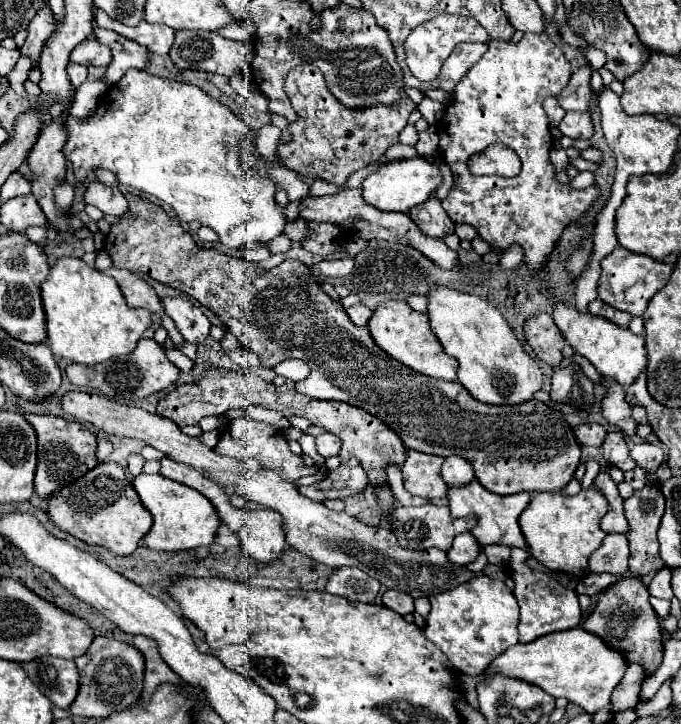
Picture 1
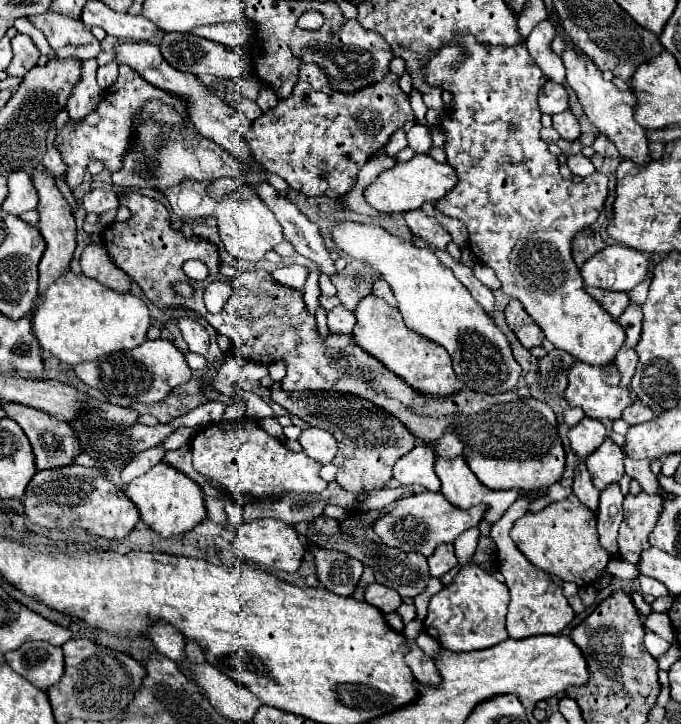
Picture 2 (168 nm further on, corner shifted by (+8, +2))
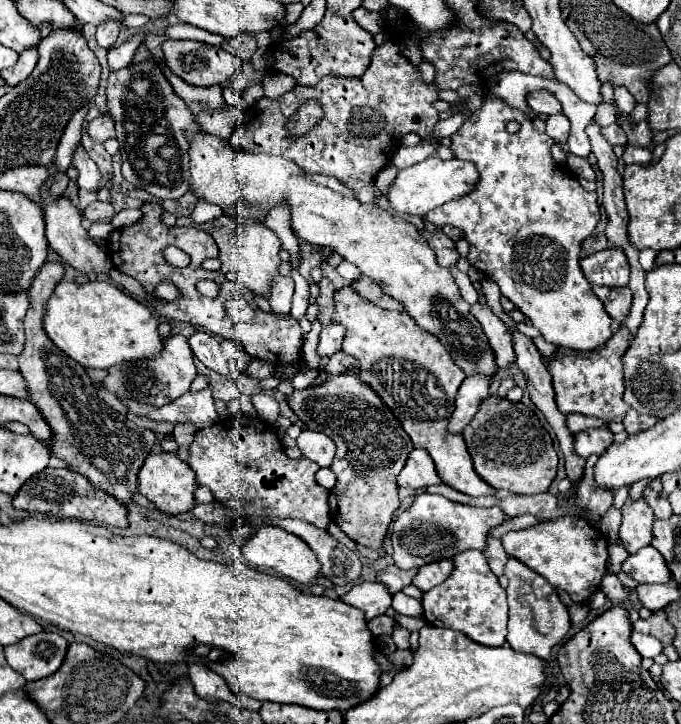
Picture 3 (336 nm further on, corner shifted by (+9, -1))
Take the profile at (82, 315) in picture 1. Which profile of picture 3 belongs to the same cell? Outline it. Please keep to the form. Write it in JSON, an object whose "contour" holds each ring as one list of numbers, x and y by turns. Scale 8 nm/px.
{"contour":[[61,280,55,286,55,292,51,294,51,298,47,300,47,308,43,316,43,328,47,336,53,340,53,344,61,352,65,352,69,358,73,358,85,368,103,368,103,370,113,364,155,356,163,344,163,338,157,334,157,324,159,324,157,318,147,306,133,300,131,296,127,296,123,290,119,290,109,282,77,284,77,282]]}

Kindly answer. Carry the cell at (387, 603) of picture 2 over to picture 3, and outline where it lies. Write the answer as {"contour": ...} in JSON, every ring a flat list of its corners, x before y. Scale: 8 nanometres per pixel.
{"contour":[[361,582,353,586,341,600,349,606,363,610,367,620,385,614,391,606,391,594,385,588,385,584,379,582]]}

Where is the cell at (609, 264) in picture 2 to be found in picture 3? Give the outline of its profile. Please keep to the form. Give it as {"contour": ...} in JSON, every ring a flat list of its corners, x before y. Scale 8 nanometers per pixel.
{"contour":[[621,248,601,250,581,260,581,270,593,286,627,286,629,284,629,262]]}

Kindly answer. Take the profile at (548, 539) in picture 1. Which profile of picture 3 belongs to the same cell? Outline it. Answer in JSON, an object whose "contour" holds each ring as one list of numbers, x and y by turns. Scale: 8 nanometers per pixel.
{"contour":[[561,516,539,522,523,530,503,534,501,542,507,554,515,556,531,570,547,578,555,588,563,588,573,602,585,602,597,590,603,574,607,572,607,538,599,528,591,526,583,518]]}

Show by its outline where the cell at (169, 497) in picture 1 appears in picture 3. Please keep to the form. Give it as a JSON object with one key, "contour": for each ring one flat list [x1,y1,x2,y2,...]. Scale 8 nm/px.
{"contour":[[151,452,145,460,145,464,141,466,139,474,137,474,137,484,139,484,139,494,143,494,149,502,153,502,157,506,157,510,171,514,171,516,179,516,179,514,187,514,195,508,195,472,191,470,189,464,181,462,177,458,177,454,169,454,169,452]]}

